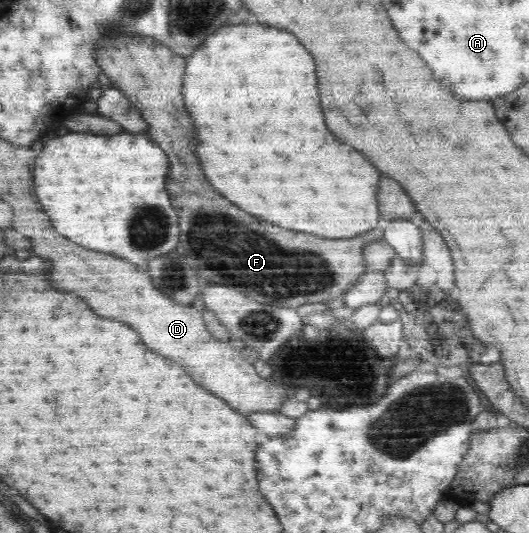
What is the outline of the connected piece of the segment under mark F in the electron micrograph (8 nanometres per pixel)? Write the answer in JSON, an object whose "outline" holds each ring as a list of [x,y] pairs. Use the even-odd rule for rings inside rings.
{"outline":[[[126,36],[106,38],[102,40],[102,48],[98,48],[97,66],[102,68],[111,86],[120,89],[140,112],[147,125],[144,133],[160,145],[169,157],[165,189],[169,192],[179,218],[180,252],[192,258],[192,266],[204,282],[218,282],[218,284],[230,284],[236,289],[242,288],[242,292],[248,292],[250,296],[254,294],[254,298],[262,296],[262,302],[272,302],[280,308],[296,309],[302,304],[338,300],[338,297],[351,289],[366,272],[364,248],[370,243],[383,239],[383,226],[348,240],[326,240],[312,234],[306,236],[304,232],[290,232],[280,226],[268,224],[260,218],[256,220],[256,216],[240,210],[236,204],[220,196],[196,162],[197,129],[194,118],[190,117],[185,109],[182,94],[187,59],[176,56],[170,50],[170,47],[158,42],[158,39],[138,40],[138,36],[130,36],[130,40],[126,40]]]}

